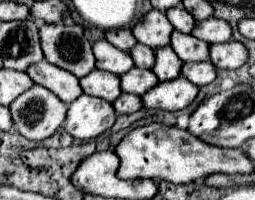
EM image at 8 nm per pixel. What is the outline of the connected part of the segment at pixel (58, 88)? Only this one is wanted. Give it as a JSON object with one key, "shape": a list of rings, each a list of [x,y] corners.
{"shape":[[[46,60],[30,66],[26,74],[34,80],[34,84],[48,88],[66,104],[74,102],[82,94],[82,90],[78,90],[78,80],[72,74],[66,74],[66,70],[50,66]]]}

